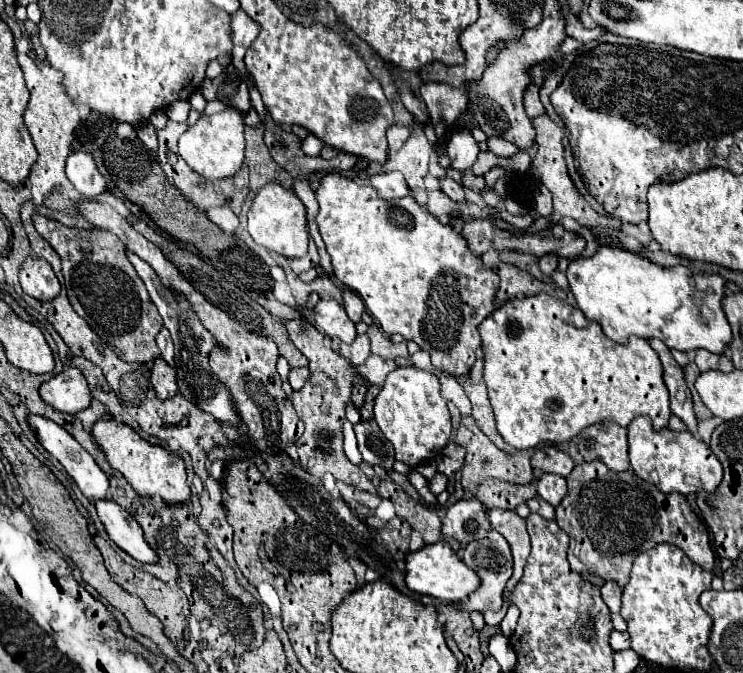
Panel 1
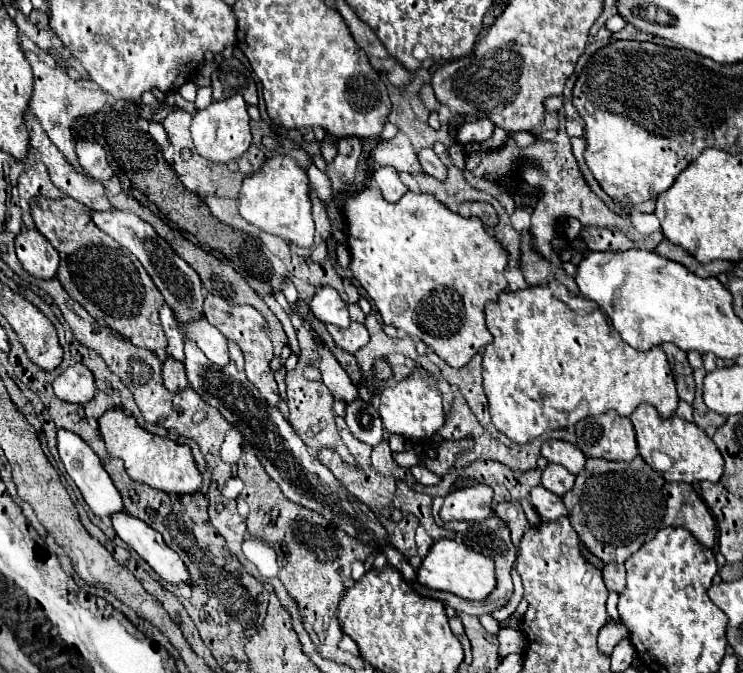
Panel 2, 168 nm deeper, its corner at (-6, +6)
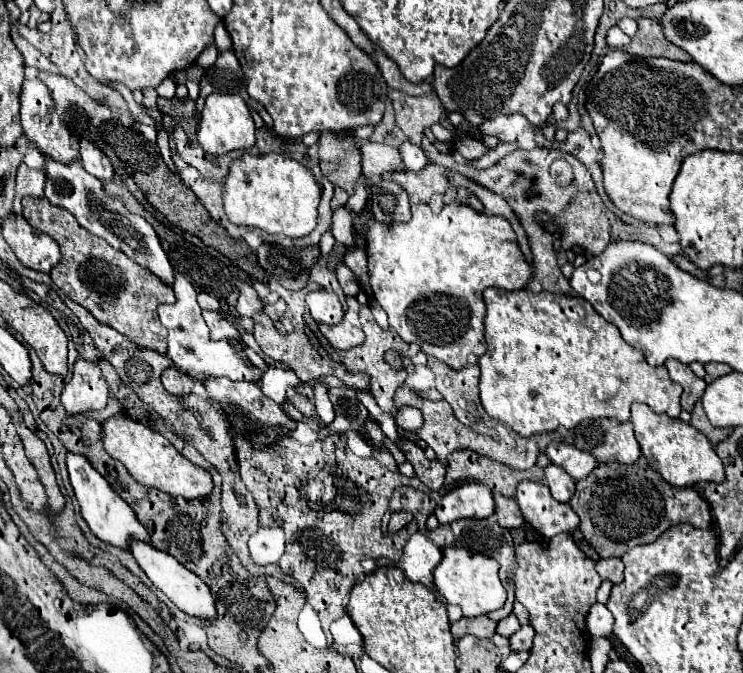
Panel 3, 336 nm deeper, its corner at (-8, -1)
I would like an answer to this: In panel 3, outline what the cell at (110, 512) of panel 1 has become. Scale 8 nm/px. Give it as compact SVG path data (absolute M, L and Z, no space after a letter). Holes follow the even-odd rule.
M138 539L130 541L130 553L142 567L142 571L148 575L148 579L174 603L178 605L184 613L200 617L200 619L214 619L216 609L214 609L214 599L210 595L210 589L204 585L204 581L194 575L190 569L182 567L170 553L158 551L152 543L138 543Z

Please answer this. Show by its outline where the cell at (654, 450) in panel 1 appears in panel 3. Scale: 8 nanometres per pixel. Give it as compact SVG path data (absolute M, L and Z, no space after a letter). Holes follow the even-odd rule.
M642 403L632 405L630 421L634 425L634 435L636 441L640 443L642 455L646 457L646 461L652 468L658 469L658 473L670 485L688 487L700 481L722 483L724 479L722 461L718 459L712 443L698 429L694 429L692 425L680 419L670 419L664 413L654 413L648 405L642 405Z

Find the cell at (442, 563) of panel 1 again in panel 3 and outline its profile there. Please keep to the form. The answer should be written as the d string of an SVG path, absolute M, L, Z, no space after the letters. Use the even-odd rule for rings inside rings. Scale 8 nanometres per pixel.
M448 547L442 553L444 553L442 561L434 569L434 585L438 593L446 599L446 603L462 607L466 617L486 615L504 605L506 589L498 579L498 563L494 559L464 547Z

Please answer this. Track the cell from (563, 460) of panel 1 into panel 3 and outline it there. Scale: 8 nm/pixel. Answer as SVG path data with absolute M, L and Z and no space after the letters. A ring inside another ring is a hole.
M552 441L546 449L546 455L554 465L564 467L568 475L572 475L572 479L576 481L584 479L596 467L596 459L592 455L576 449L574 445L560 443L560 441Z

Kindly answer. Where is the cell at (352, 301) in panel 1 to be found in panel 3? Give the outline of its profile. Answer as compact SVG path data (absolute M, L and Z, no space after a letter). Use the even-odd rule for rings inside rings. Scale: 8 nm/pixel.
M344 263L336 269L336 277L338 277L338 283L340 283L340 287L344 289L344 295L346 295L346 297L356 297L356 295L358 295L360 285L358 285L354 273L352 273Z

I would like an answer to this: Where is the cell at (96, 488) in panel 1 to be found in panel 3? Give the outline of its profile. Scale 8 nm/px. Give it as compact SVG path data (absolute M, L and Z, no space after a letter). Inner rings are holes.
M68 453L66 455L66 467L68 467L68 473L70 473L70 483L72 483L74 495L76 495L78 503L80 503L80 509L82 509L82 517L86 519L90 531L98 539L102 539L102 541L106 541L110 545L122 547L122 549L128 549L128 539L142 539L142 541L150 539L146 527L136 519L136 515L128 507L128 503L122 501L112 491L108 481L92 467L92 463L84 455Z

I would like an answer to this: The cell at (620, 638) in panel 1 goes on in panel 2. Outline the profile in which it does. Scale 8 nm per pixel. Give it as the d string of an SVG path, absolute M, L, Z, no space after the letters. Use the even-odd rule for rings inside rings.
M606 624L602 630L600 630L600 634L598 634L598 650L602 652L602 654L612 654L612 650L614 650L614 646L622 640L622 638L626 638L628 636L628 630L624 628L624 624Z

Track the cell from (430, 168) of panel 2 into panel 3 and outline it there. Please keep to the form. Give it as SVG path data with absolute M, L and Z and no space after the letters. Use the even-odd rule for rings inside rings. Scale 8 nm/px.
M408 141L402 143L400 155L402 155L402 161L404 161L406 169L410 169L410 171L414 171L414 173L418 173L418 171L422 171L422 167L430 165L430 157L422 151L422 147L412 145L412 143L408 143Z

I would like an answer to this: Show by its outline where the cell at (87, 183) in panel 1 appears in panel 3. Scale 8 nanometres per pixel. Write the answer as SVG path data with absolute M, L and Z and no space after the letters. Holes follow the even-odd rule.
M86 139L80 141L80 157L82 157L84 169L86 169L90 175L98 177L100 181L112 181L114 169L112 169L110 159L108 159L98 147L94 147L94 145L92 145L90 141L86 141Z

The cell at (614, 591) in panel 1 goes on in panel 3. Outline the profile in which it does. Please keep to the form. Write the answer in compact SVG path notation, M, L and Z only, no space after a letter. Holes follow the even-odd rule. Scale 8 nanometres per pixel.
M600 559L596 563L596 571L604 581L610 581L614 585L622 583L622 579L624 579L624 563L622 563L622 559Z

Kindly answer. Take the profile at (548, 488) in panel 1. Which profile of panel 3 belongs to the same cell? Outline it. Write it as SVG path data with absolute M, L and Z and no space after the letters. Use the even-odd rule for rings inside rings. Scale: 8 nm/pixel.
M548 465L544 473L546 473L546 485L552 491L552 497L556 501L568 503L570 497L574 495L574 479L558 465Z

